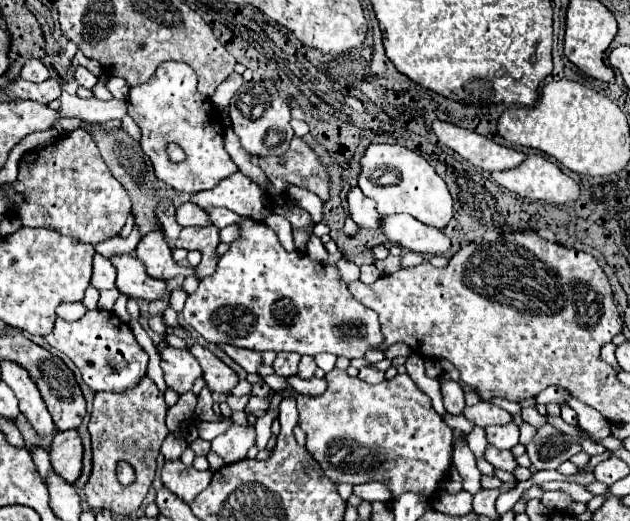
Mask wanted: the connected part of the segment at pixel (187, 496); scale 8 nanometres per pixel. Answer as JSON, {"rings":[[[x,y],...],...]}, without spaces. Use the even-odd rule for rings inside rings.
{"rings":[[[180,460],[166,462],[162,468],[162,484],[186,504],[194,502],[194,498],[210,484],[212,472],[200,472],[196,468],[186,468]]]}

